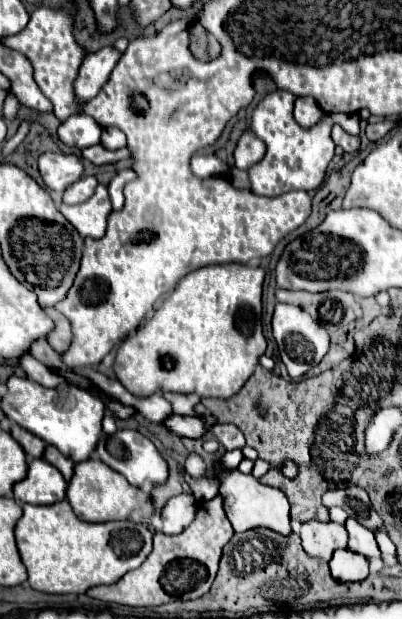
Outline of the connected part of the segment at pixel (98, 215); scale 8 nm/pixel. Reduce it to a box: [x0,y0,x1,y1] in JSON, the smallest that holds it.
[60,184,112,238]

